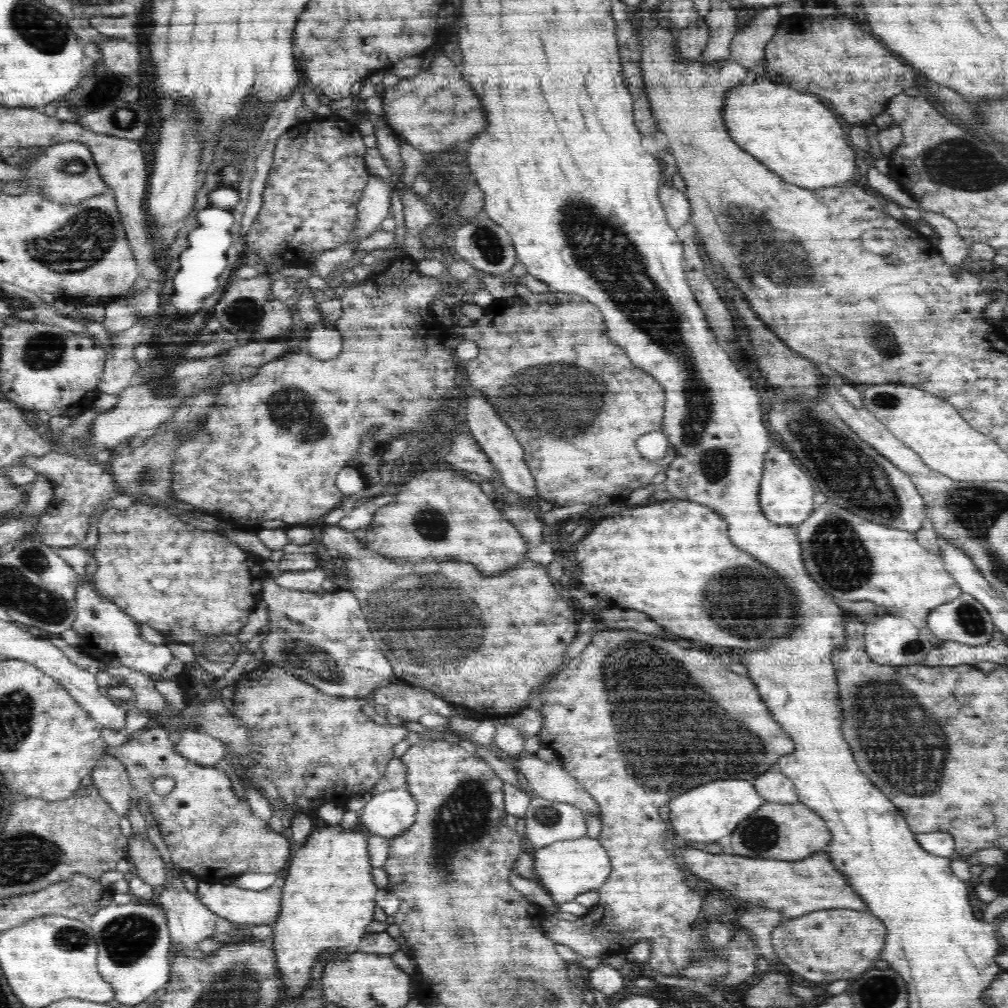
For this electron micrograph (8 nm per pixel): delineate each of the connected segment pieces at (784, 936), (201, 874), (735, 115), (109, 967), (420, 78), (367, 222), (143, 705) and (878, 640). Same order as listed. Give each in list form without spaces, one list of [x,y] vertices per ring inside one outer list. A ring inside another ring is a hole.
[[[848,909],[815,910],[798,918],[786,919],[771,932],[775,954],[792,975],[810,982],[856,979],[872,969],[882,952],[886,928],[870,912]]]
[[[156,726],[154,729],[146,728],[146,732],[138,731],[124,745],[113,748],[108,746],[107,755],[118,758],[124,764],[130,784],[135,788],[136,798],[150,807],[150,813],[154,815],[158,830],[170,852],[171,862],[198,882],[222,883],[226,878],[249,873],[277,875],[289,861],[292,840],[272,830],[266,821],[252,812],[248,802],[234,793],[228,774],[214,767],[187,761],[176,754],[169,731],[172,731],[172,727]],[[158,776],[174,778],[176,788],[172,794],[158,796],[152,792],[152,780]]]
[[[758,80],[750,86],[732,86],[722,104],[722,118],[732,140],[786,182],[808,190],[822,186],[842,186],[858,177],[856,162],[859,152],[848,146],[836,116],[817,97],[802,94],[794,87]]]
[[[132,902],[130,904],[112,903],[99,908],[88,921],[93,930],[94,940],[97,944],[98,956],[96,965],[98,973],[114,989],[114,999],[120,1004],[136,1005],[140,1002],[153,999],[155,992],[166,986],[170,980],[170,946],[171,936],[168,928],[168,917],[166,911],[156,902],[152,904],[141,904]]]
[[[438,54],[426,70],[401,78],[394,86],[385,87],[380,95],[389,128],[400,141],[407,142],[423,154],[442,154],[454,146],[470,142],[474,134],[486,130],[486,116],[482,114],[480,98],[470,90],[456,64]]]
[[[370,172],[367,186],[357,202],[357,229],[350,234],[349,242],[354,243],[354,248],[363,238],[379,230],[380,224],[390,208],[390,184],[382,182],[376,174]]]
[[[128,666],[108,667],[109,674],[117,675],[133,691],[135,710],[150,710],[154,715],[171,708],[167,700],[156,689],[155,681],[146,673],[132,670]]]
[[[894,614],[880,616],[874,622],[866,624],[864,637],[866,653],[870,660],[879,665],[895,667],[920,664],[928,656],[928,652],[937,645],[937,642],[932,644],[935,640],[925,629],[918,628],[912,621]]]

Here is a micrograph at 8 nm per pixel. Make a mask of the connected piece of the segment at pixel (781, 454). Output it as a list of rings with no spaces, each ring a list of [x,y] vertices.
[[[770,448],[763,467],[763,477],[759,486],[761,511],[766,514],[766,518],[770,518],[770,522],[778,522],[778,526],[800,526],[806,518],[810,518],[816,506],[812,499],[812,478],[806,472],[802,472],[794,464],[794,456],[782,448]]]

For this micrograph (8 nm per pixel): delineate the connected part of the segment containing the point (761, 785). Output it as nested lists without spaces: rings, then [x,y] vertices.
[[[776,768],[767,771],[754,780],[754,788],[768,803],[799,803],[798,793],[792,783]]]

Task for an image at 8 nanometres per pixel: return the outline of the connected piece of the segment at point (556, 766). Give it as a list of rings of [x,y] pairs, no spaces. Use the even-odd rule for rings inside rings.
[[[520,752],[516,760],[516,770],[528,779],[532,794],[576,806],[584,814],[597,814],[600,809],[594,798],[563,768],[562,764],[545,761],[536,753]]]

